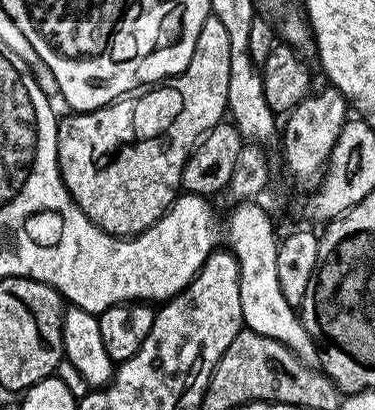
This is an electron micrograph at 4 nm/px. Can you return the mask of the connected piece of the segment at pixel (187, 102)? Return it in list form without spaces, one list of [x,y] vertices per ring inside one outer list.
[[[213,16],[208,17],[204,20],[204,28],[200,28],[200,36],[196,36],[196,48],[192,52],[192,60],[183,74],[167,78],[165,82],[155,85],[145,92],[138,92],[133,96],[119,98],[118,101],[110,102],[106,106],[101,106],[95,110],[67,113],[67,118],[63,117],[59,121],[58,167],[62,173],[64,184],[72,196],[72,200],[82,209],[84,216],[88,216],[88,220],[92,220],[92,224],[96,224],[101,230],[117,238],[135,238],[137,234],[143,234],[145,230],[152,228],[152,224],[156,224],[156,220],[160,220],[160,216],[164,216],[168,212],[168,208],[178,198],[182,190],[182,173],[184,172],[184,164],[188,160],[188,156],[192,153],[195,146],[206,137],[206,133],[223,121],[224,115],[227,113],[229,55],[228,31],[224,28],[224,24],[220,24],[220,20],[216,20]]]

